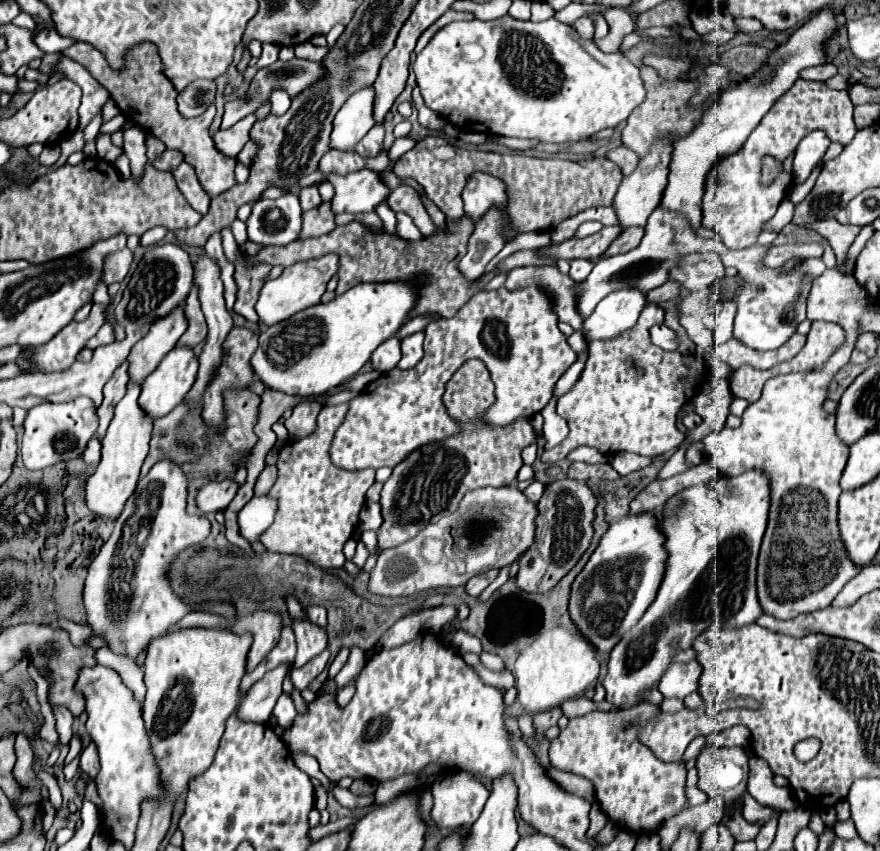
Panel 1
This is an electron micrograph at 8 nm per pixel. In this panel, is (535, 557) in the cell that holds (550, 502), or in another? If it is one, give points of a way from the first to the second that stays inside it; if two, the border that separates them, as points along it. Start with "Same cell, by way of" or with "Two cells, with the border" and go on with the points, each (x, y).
Same cell, by way of (544, 530)

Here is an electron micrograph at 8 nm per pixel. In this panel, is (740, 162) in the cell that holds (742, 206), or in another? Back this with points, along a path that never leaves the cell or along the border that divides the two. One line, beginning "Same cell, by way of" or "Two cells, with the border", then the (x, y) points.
Same cell, by way of (748, 181)

